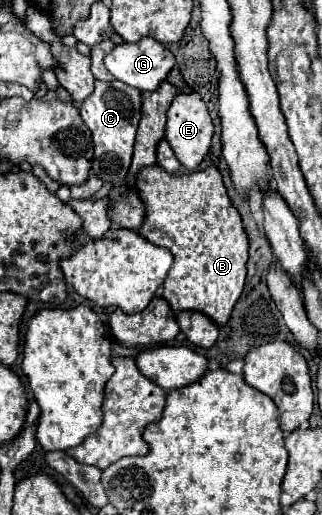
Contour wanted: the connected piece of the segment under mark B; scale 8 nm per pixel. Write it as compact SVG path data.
M145 166L135 176L135 186L145 204L145 222L139 234L157 246L165 246L175 258L163 282L165 300L173 312L199 310L223 326L243 292L249 244L219 170L209 166L191 174L171 174L159 166Z

